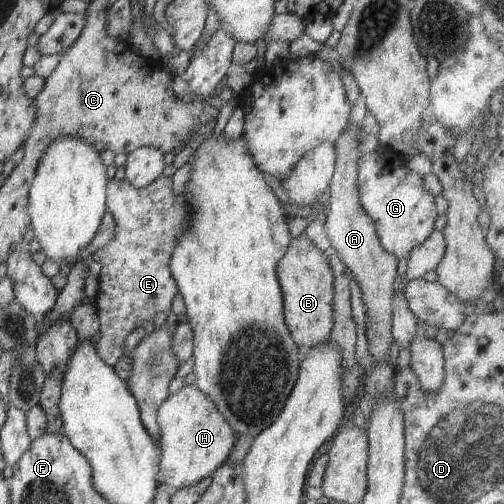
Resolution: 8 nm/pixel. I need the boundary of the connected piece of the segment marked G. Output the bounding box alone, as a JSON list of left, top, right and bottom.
[358,148,437,260]

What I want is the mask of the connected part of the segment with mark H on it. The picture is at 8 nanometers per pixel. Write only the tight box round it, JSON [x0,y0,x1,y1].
[156,384,236,489]

